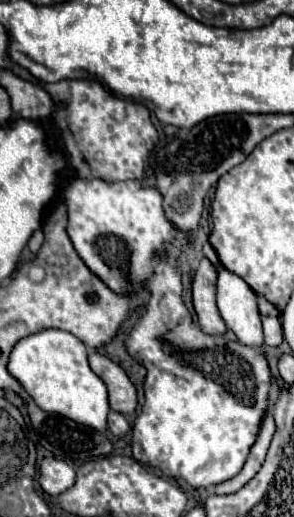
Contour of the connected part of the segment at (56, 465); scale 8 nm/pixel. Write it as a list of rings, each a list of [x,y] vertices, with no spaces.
[[[56,458],[42,460],[40,464],[40,486],[50,496],[58,496],[60,492],[66,492],[74,484],[74,470],[64,462]]]

